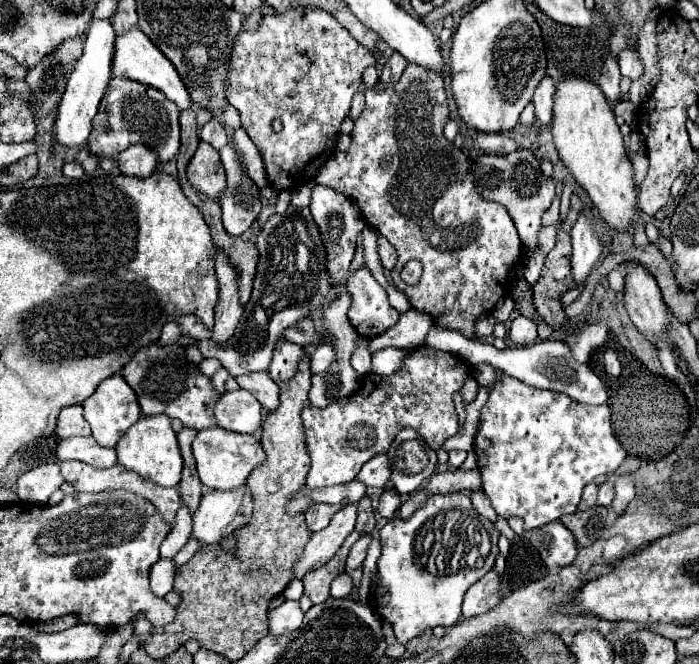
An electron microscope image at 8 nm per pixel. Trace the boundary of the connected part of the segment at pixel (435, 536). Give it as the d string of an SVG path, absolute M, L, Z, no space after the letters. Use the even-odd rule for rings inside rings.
M450 493L450 495L432 495L426 505L422 505L410 519L394 519L380 531L380 543L382 543L382 557L378 561L378 573L380 583L372 597L372 607L378 611L378 615L392 623L396 639L400 643L406 643L414 637L418 637L426 627L450 627L456 625L462 617L462 597L468 591L470 585L474 585L480 577L484 577L496 561L498 555L498 531L496 527L478 515L478 511L472 507L472 501L464 493ZM444 515L450 515L450 531L460 533L460 525L480 525L488 531L492 551L484 559L482 567L458 571L458 573L446 573L444 565L444 545L442 545L442 521Z

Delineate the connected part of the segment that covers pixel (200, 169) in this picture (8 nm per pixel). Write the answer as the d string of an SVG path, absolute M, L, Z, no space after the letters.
M200 143L192 161L188 163L186 177L194 191L204 193L212 201L220 201L226 187L226 171L218 157L218 151L208 143Z

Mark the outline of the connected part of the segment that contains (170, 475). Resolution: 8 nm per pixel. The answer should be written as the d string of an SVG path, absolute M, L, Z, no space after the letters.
M152 415L152 417L140 417L138 423L134 423L128 433L118 441L116 445L118 463L124 465L130 471L136 471L138 475L144 475L144 479L162 485L162 487L176 487L180 483L182 473L182 455L178 449L176 433L170 427L170 417L166 415Z

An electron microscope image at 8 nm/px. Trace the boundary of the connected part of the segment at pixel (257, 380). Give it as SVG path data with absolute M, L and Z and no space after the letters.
M264 371L262 373L250 373L250 375L236 377L236 381L242 389L250 391L268 413L276 411L276 405L280 405L278 385L270 379L268 373L264 373Z

